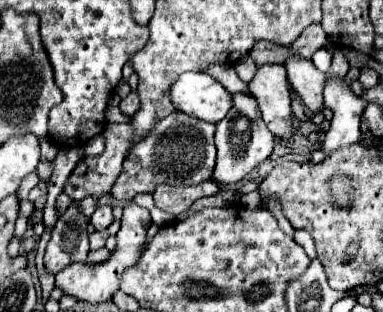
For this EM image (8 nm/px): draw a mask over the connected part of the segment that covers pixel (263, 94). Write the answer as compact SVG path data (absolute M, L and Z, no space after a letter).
M277 64L259 66L253 82L249 84L249 90L255 96L261 116L273 136L283 142L291 142L295 126L285 68Z

